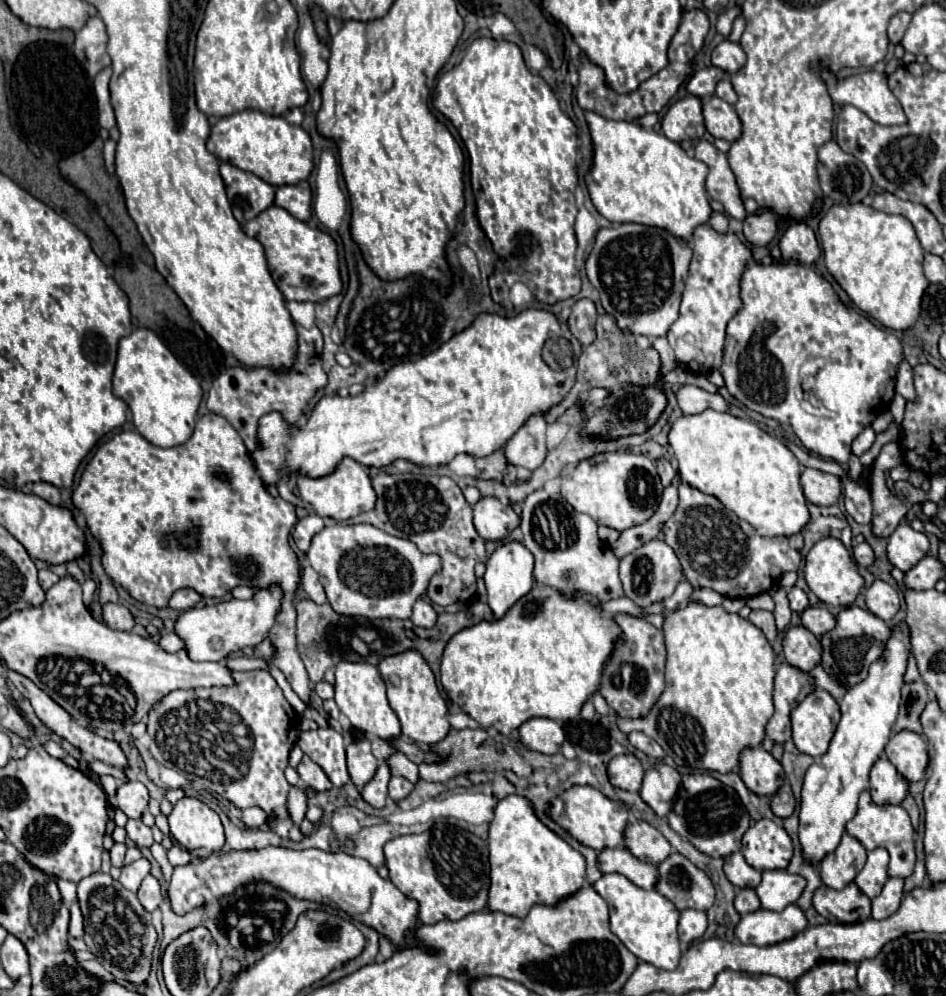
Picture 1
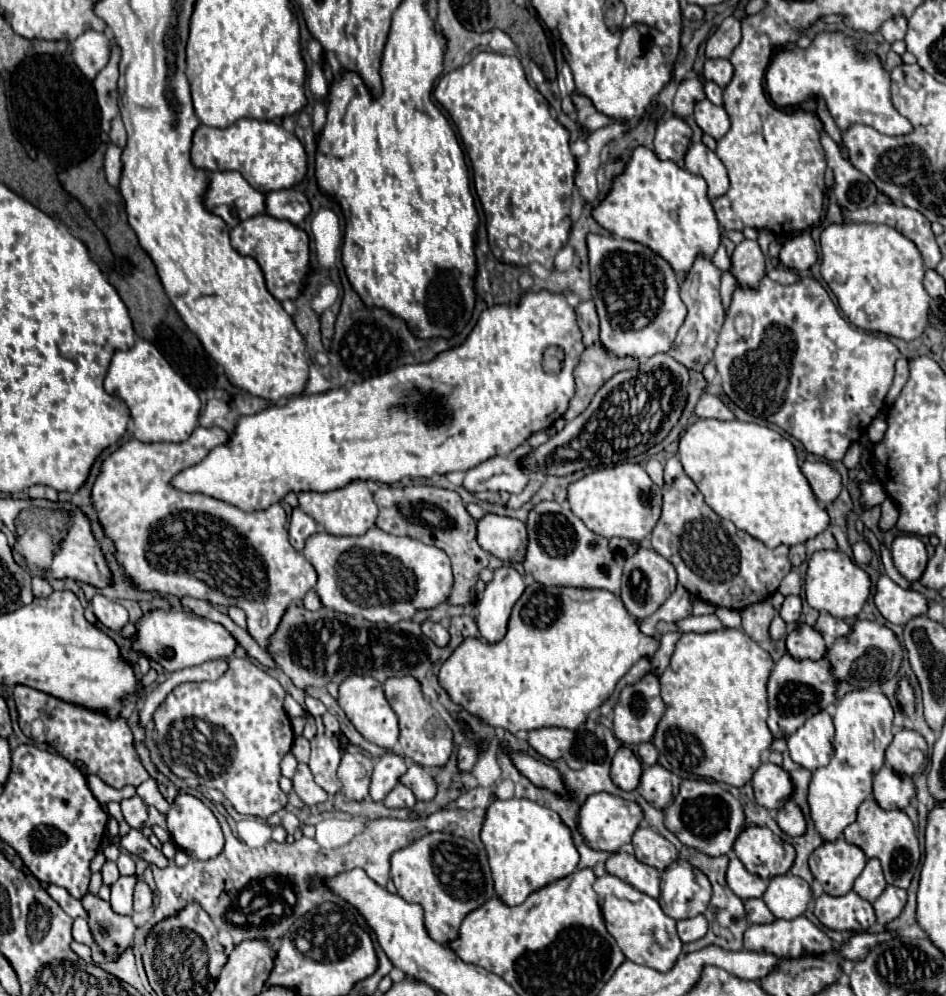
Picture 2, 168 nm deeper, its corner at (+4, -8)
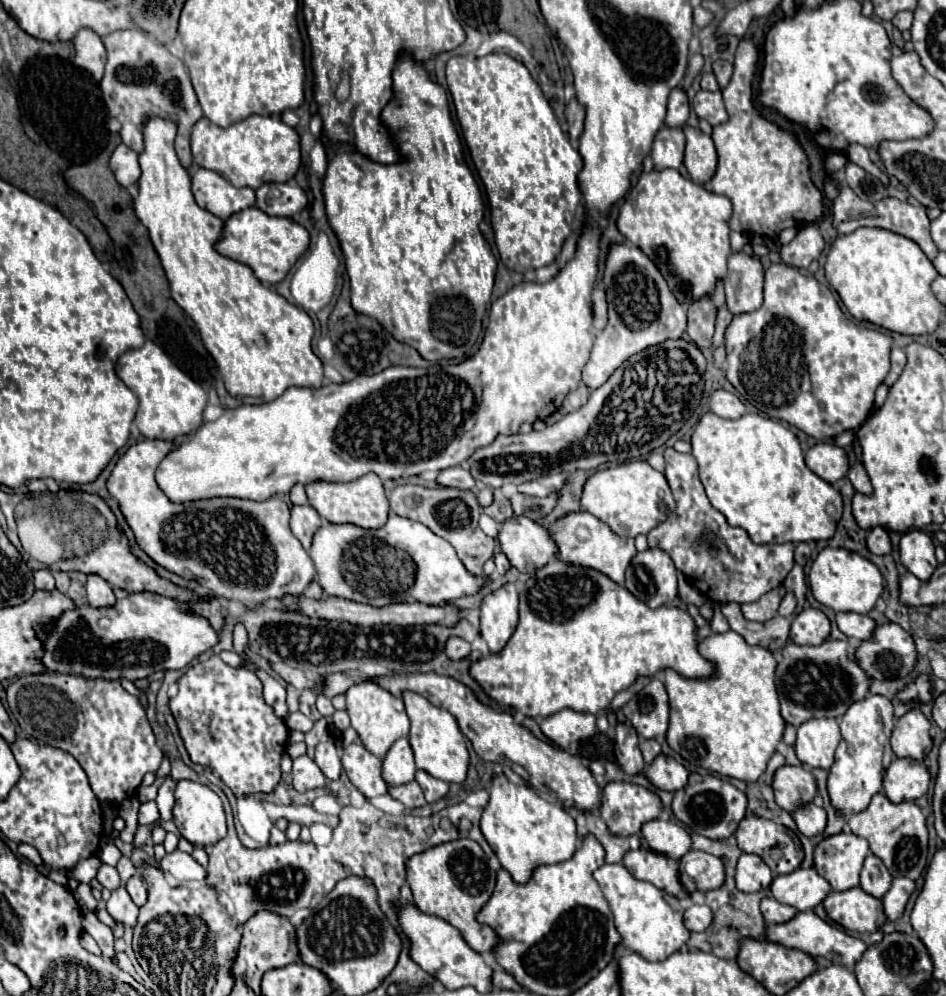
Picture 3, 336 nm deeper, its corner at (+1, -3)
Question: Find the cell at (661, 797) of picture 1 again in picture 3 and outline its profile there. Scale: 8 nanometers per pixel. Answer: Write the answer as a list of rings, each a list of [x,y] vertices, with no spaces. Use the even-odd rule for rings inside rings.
[[[658,755],[646,767],[644,775],[656,789],[670,791],[670,793],[682,789],[688,783],[688,771],[680,763],[676,763],[672,757],[666,757],[666,755]]]

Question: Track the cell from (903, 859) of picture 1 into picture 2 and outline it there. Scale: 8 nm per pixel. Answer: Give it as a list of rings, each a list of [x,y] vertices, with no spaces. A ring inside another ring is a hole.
[[[869,796],[861,806],[857,820],[845,828],[845,840],[859,846],[867,858],[879,858],[881,868],[885,874],[887,884],[899,886],[899,888],[909,888],[913,874],[919,866],[921,850],[915,834],[915,826],[911,818],[903,810],[883,810],[873,796]]]

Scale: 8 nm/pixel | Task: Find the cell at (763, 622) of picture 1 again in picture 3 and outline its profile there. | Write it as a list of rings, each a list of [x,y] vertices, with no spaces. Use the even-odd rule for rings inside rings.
[[[772,589],[770,593],[762,595],[758,601],[742,605],[742,613],[748,621],[768,621],[778,613],[782,597],[784,597],[782,589]]]

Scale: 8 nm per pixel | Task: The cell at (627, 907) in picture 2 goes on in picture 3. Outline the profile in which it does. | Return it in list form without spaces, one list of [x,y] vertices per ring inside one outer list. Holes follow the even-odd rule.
[[[620,863],[602,865],[594,873],[594,879],[598,881],[614,913],[614,923],[622,937],[622,945],[626,949],[638,953],[646,961],[664,961],[666,957],[680,951],[688,943],[690,931],[682,923],[682,913],[672,909],[672,905],[666,901],[666,895],[660,889],[656,889],[652,883],[638,881]]]

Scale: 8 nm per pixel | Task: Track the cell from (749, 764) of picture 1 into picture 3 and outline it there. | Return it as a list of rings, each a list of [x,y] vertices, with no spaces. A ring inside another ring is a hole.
[[[782,765],[774,773],[772,791],[778,807],[782,807],[784,811],[794,811],[796,807],[814,799],[814,777],[804,767]]]

